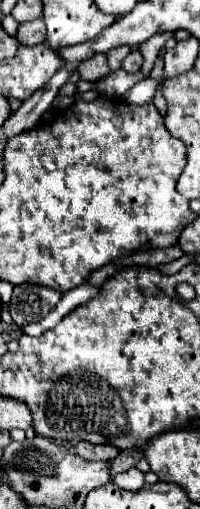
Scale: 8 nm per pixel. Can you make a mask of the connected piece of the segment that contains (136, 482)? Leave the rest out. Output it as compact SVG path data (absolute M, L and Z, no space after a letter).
M136 467L124 471L124 473L118 473L114 479L112 479L118 487L122 489L128 489L128 491L138 491L142 485L144 485L144 473L140 473Z

